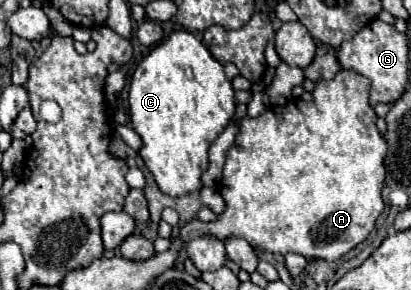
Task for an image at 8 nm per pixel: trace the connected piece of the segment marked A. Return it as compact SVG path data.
M341 70L333 80L323 80L319 78L315 82L315 90L313 90L313 98L311 102L291 102L287 106L279 106L275 110L265 110L261 116L257 118L241 118L237 122L239 132L235 136L235 144L227 150L227 160L223 166L223 178L221 178L221 186L219 192L227 204L225 212L221 214L221 218L217 218L217 222L209 224L209 232L219 238L225 240L227 236L243 236L249 244L253 246L261 246L273 254L303 254L305 258L323 258L323 260L339 260L343 254L347 254L351 248L355 248L357 244L361 244L367 234L373 230L375 220L379 218L379 214L383 212L383 182L385 182L385 154L387 154L387 142L383 140L383 136L379 134L375 122L377 122L377 114L373 110L373 106L369 104L369 88L371 82L365 76L359 76L353 70Z

